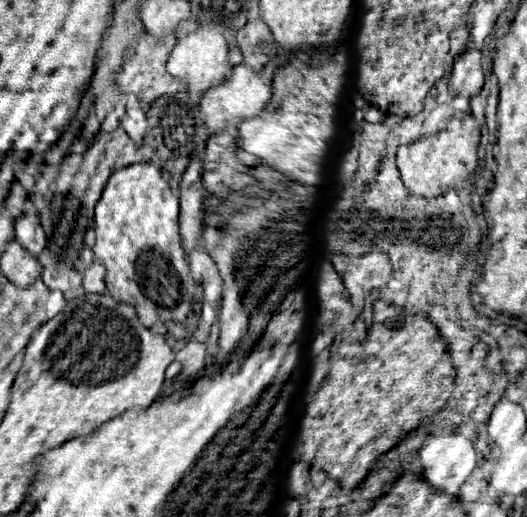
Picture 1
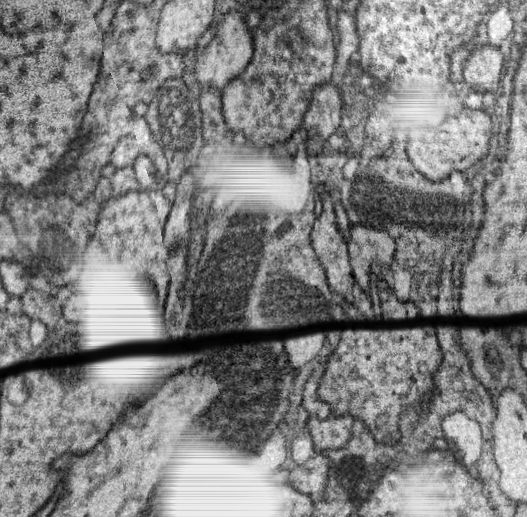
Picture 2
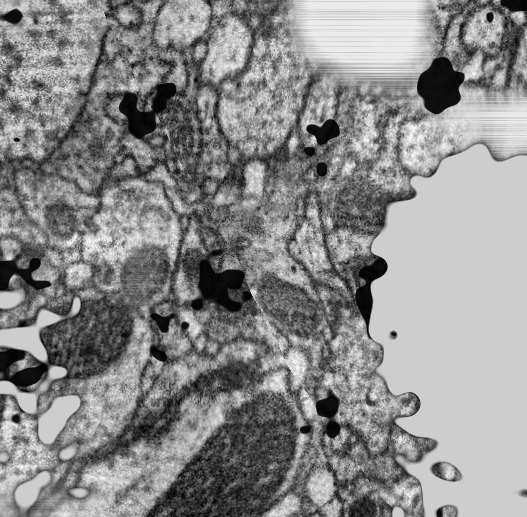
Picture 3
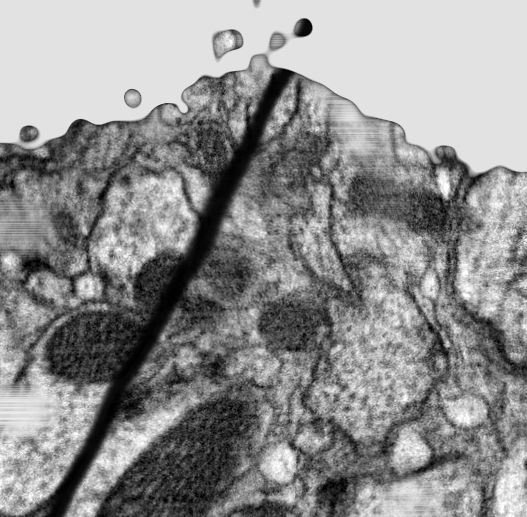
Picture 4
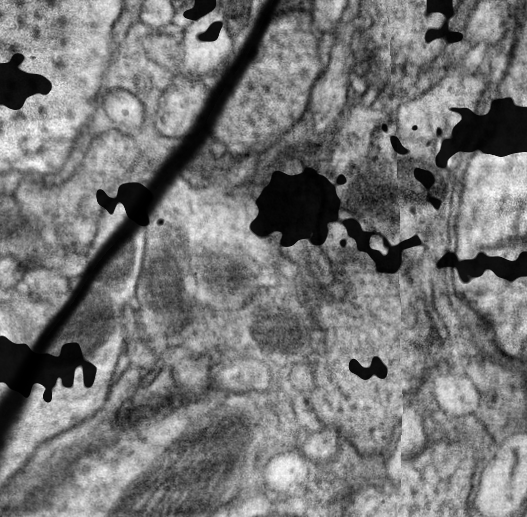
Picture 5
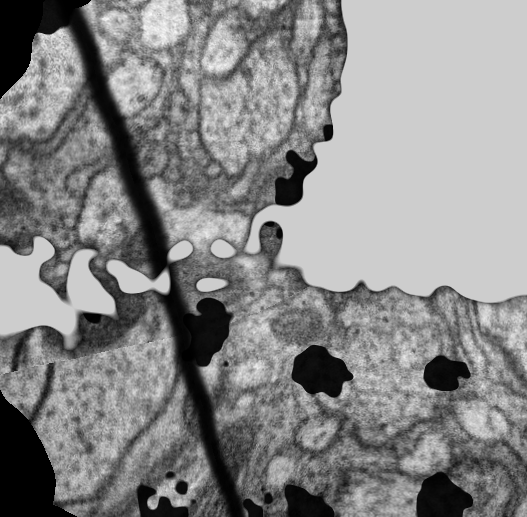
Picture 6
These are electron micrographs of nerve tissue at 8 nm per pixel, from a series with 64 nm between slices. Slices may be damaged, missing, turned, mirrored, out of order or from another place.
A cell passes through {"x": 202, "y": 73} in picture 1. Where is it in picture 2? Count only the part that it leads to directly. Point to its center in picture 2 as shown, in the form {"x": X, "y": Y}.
{"x": 188, "y": 15}

